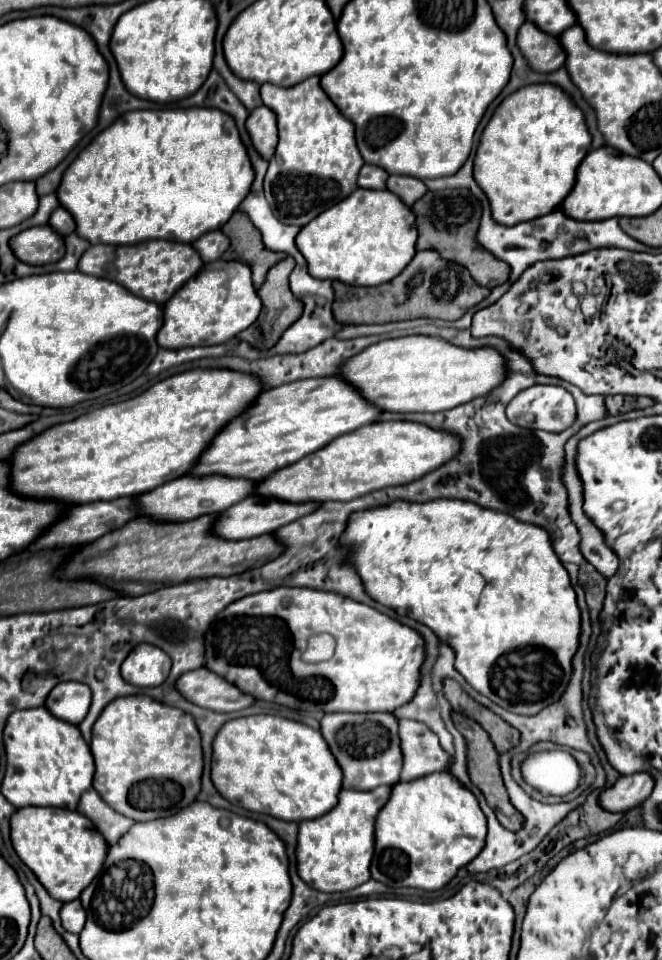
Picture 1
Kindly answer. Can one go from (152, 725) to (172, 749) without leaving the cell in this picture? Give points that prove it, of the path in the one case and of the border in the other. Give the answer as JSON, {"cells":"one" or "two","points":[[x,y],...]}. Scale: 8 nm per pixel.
{"cells":"one","points":[[167,746]]}

